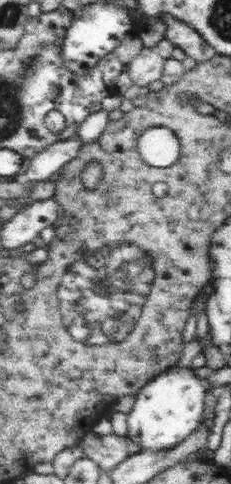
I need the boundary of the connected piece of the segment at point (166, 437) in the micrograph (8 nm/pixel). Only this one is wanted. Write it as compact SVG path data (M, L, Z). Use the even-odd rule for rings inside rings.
M176 366L167 367L145 382L137 394L135 405L127 418L129 431L127 438L137 442L142 449L160 449L176 442L181 442L191 434L204 416L209 387L206 381L199 377L197 367Z

